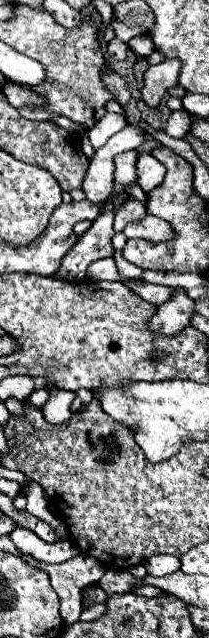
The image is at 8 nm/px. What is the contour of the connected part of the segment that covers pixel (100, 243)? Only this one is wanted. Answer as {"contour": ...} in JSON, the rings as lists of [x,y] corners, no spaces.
{"contour":[[[107,207],[107,211],[99,219],[93,221],[91,229],[79,237],[79,241],[71,249],[69,257],[65,257],[65,261],[61,265],[61,273],[57,273],[55,277],[61,277],[65,281],[67,279],[69,281],[85,279],[85,271],[93,261],[111,257],[115,253],[115,249],[111,245],[113,235],[115,235],[113,211]]]}

